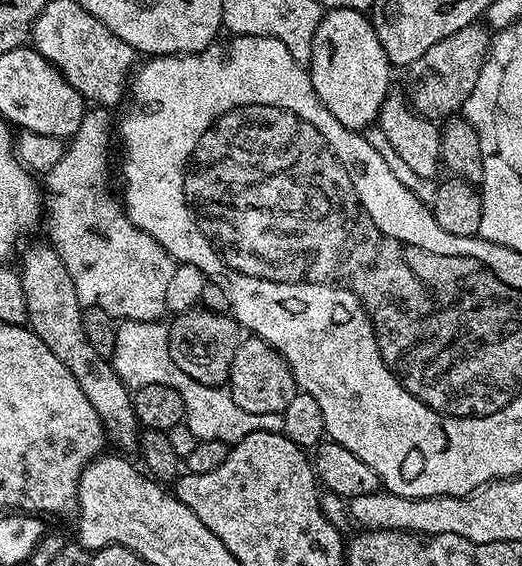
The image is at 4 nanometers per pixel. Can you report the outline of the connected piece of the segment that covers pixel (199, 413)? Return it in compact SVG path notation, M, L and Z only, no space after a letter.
M121 321L117 325L114 354L110 359L112 368L129 389L164 384L176 390L183 402L183 421L197 441L221 441L231 446L252 433L283 432L282 413L250 414L234 402L229 389L200 384L182 372L170 356L168 326L161 321Z

